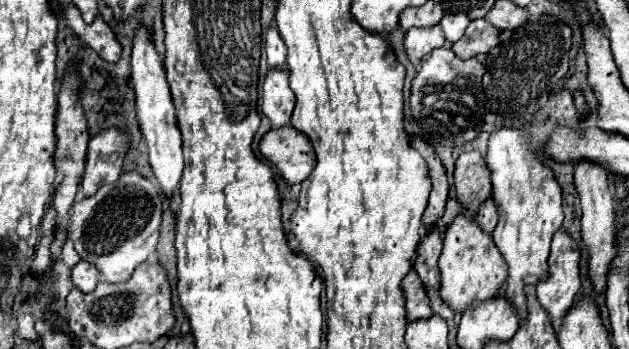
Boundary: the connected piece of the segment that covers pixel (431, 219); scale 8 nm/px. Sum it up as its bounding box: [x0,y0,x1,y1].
[410,137,448,231]

